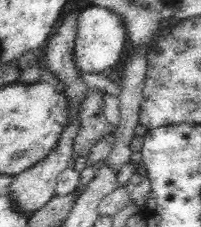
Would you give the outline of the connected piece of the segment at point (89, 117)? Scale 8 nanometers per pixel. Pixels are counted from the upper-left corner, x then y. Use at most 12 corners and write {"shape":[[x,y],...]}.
{"shape":[[88,91],[82,102],[74,159],[88,157],[99,139],[112,136],[104,96]]}

